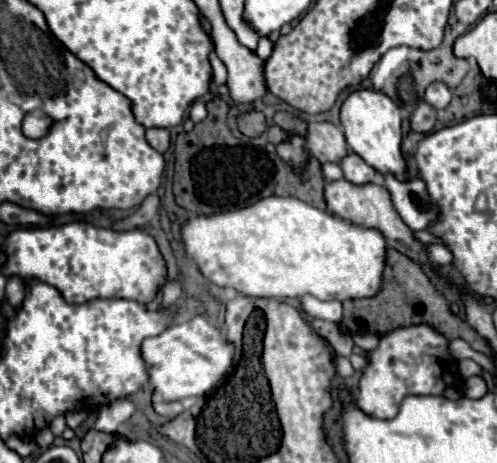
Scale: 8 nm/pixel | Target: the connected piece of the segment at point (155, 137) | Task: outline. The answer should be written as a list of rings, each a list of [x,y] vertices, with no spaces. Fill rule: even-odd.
[[[152,128],[152,130],[146,130],[146,140],[148,144],[158,150],[160,154],[164,154],[170,146],[170,134],[166,128]]]

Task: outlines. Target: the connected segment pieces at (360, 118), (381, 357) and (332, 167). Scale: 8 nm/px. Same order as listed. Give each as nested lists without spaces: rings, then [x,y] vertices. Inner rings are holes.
[[[358,90],[352,92],[342,108],[340,122],[346,134],[346,142],[354,154],[358,154],[366,164],[370,164],[380,174],[392,174],[398,180],[410,180],[406,158],[402,154],[402,118],[398,106],[382,92]]]
[[[428,324],[400,326],[384,334],[378,348],[366,354],[368,366],[360,376],[356,406],[374,418],[394,418],[406,396],[442,396],[448,386],[458,386],[458,364],[448,346],[448,338]]]
[[[326,162],[326,164],[322,166],[322,178],[324,178],[326,182],[336,182],[336,180],[342,180],[342,178],[344,178],[344,176],[342,176],[342,168],[340,168],[338,164]]]

